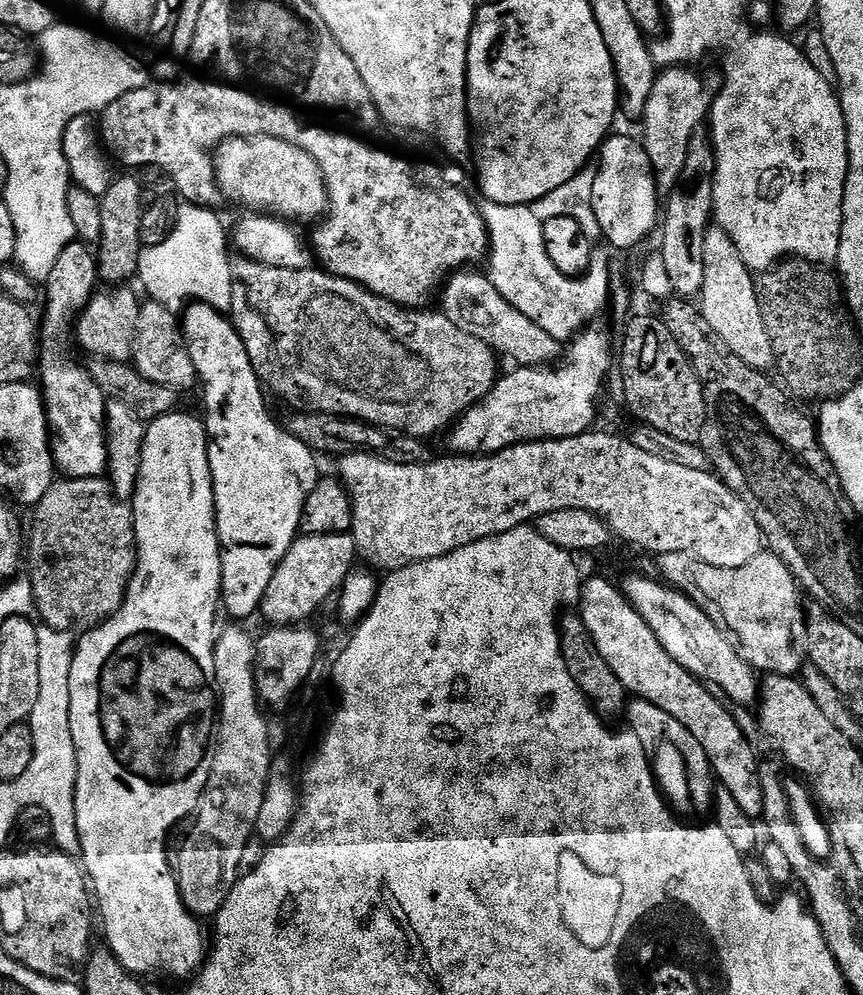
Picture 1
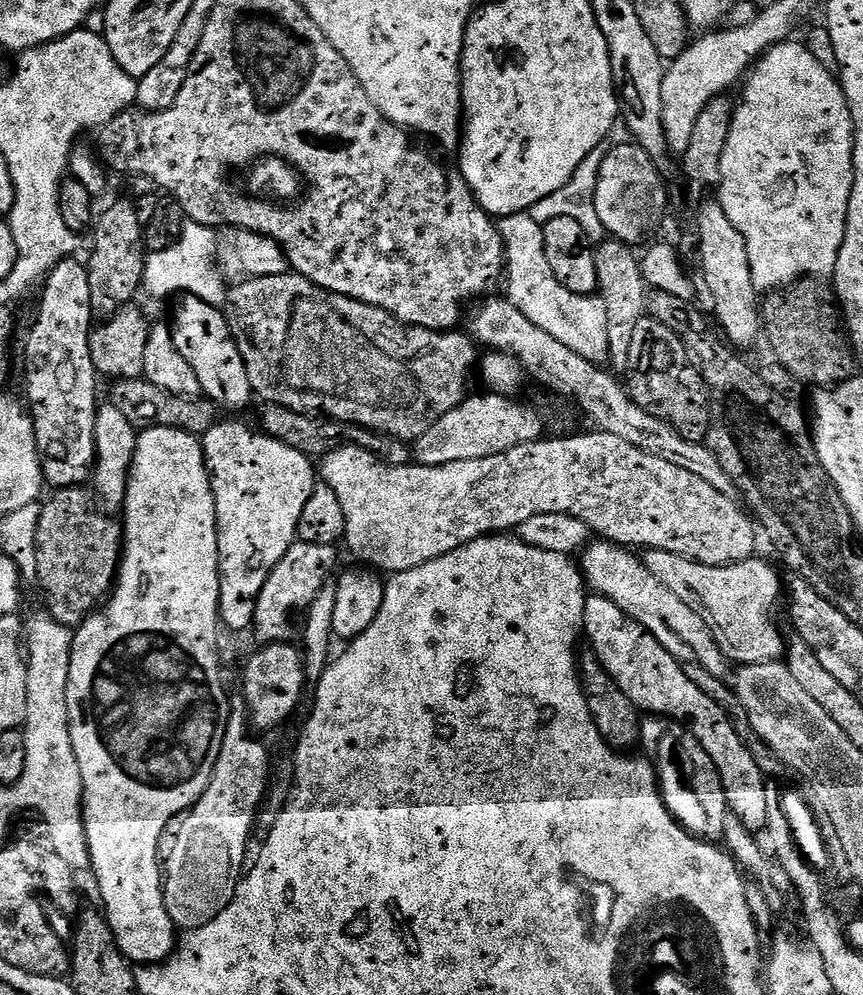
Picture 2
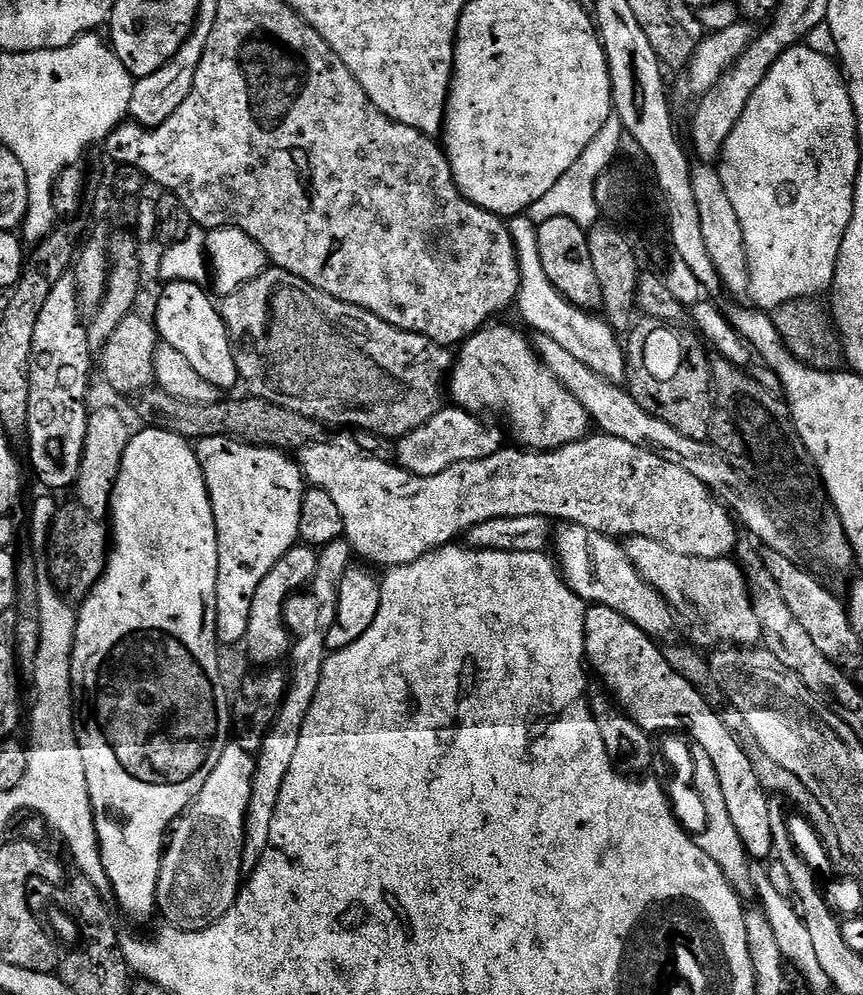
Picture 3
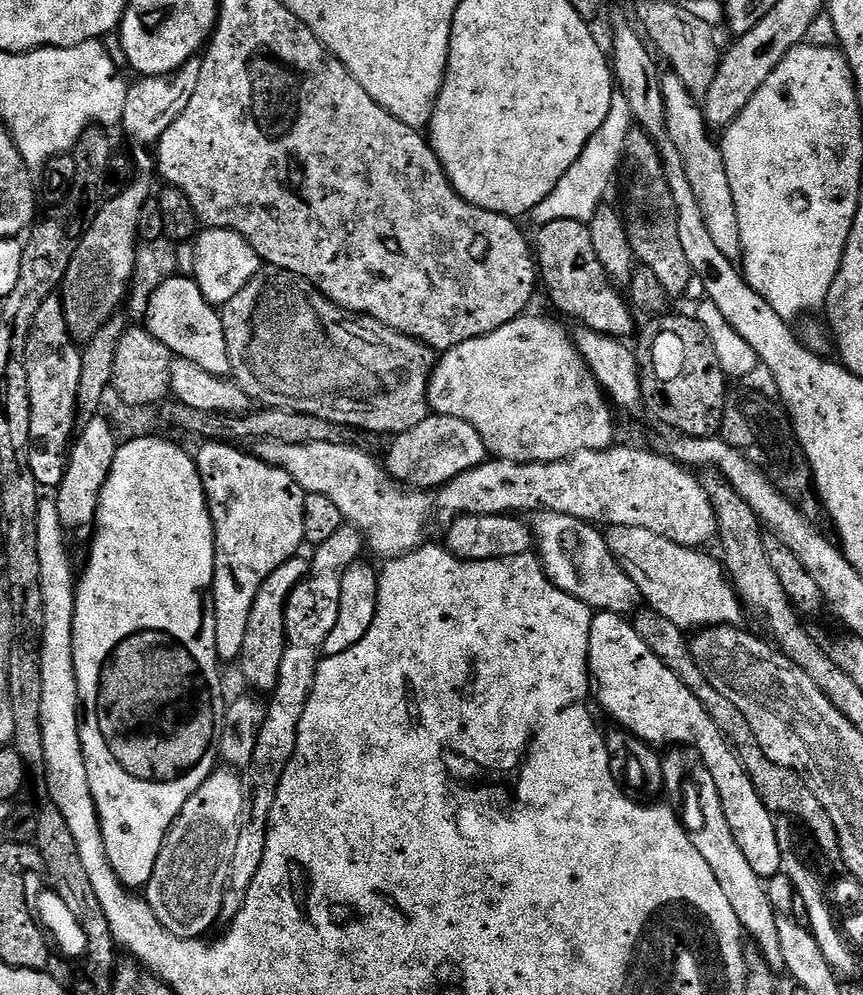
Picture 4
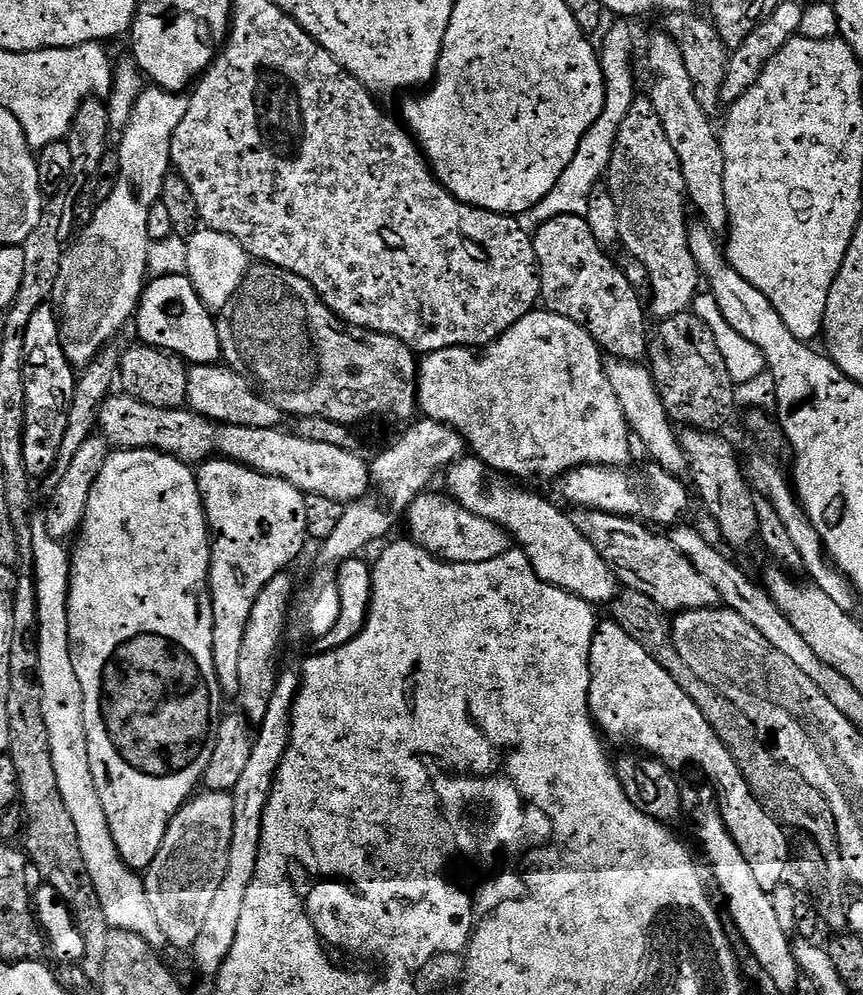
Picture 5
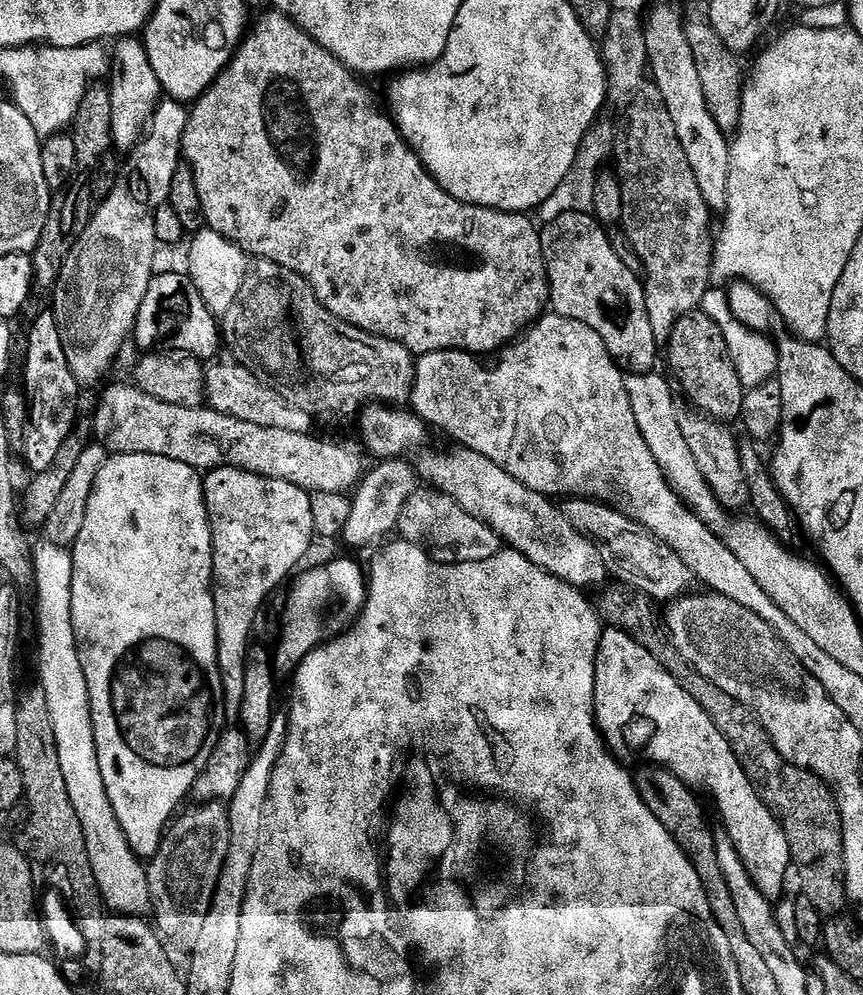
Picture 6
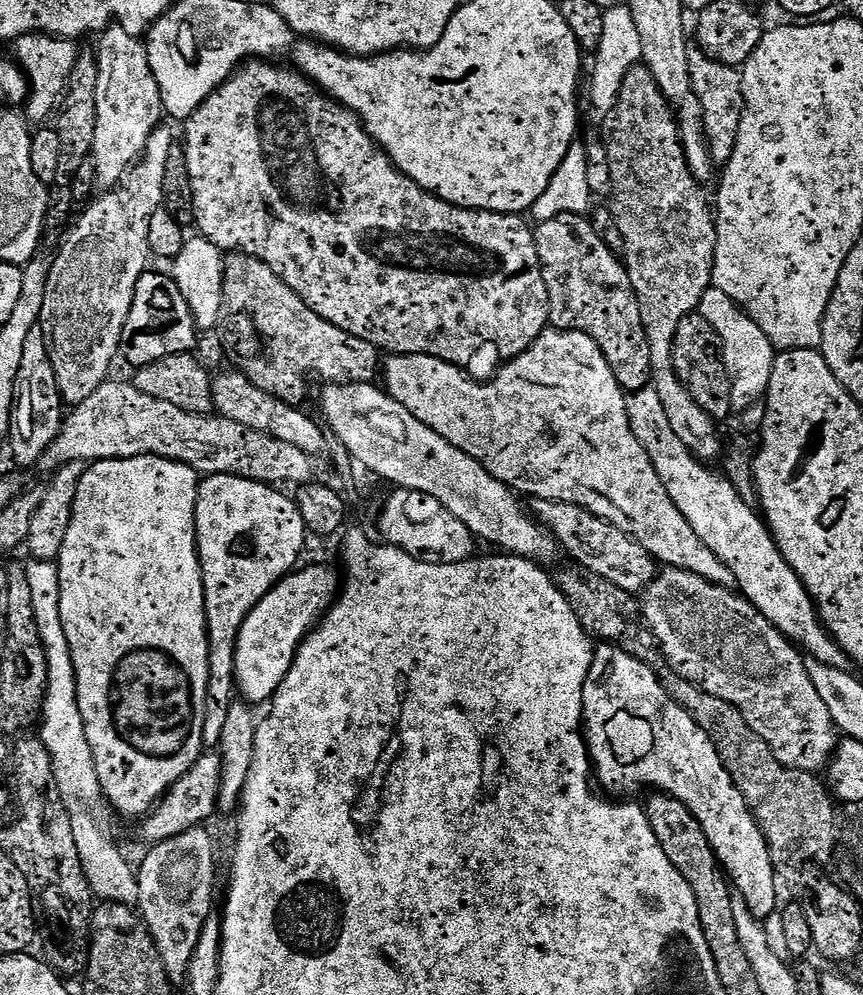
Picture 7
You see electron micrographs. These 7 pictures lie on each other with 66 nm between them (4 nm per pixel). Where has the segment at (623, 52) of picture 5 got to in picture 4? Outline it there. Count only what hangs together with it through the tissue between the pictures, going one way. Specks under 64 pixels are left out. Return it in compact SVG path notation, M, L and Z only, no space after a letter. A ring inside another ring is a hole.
M613 95L610 102L610 114L606 114L606 122L602 122L602 126L598 126L598 130L594 130L594 138L590 138L590 142L586 142L586 146L582 150L582 154L578 154L574 166L570 166L570 170L566 170L566 174L562 174L562 182L558 182L558 186L554 186L554 190L550 190L550 194L542 201L539 209L531 213L530 220L533 220L533 225L539 226L559 220L570 220L584 214L580 212L593 213L598 205L597 202L605 199L604 195L607 194L608 187L612 184L612 175L619 170L620 164L622 168L625 163L624 151L628 135L632 131L634 131L634 121L630 104L626 102L624 96Z

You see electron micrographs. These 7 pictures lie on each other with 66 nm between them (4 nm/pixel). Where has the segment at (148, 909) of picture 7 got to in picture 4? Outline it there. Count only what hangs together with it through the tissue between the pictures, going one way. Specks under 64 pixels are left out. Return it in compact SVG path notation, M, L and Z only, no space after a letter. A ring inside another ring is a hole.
M220 766L208 775L202 786L198 786L198 790L186 802L186 806L182 806L176 821L168 827L164 845L158 854L158 862L154 862L154 874L150 874L150 882L146 886L146 899L158 922L162 922L162 926L166 926L170 934L183 940L198 940L208 934L204 932L210 931L221 919L223 894L227 890L234 849L237 848L241 812L241 777L233 769Z

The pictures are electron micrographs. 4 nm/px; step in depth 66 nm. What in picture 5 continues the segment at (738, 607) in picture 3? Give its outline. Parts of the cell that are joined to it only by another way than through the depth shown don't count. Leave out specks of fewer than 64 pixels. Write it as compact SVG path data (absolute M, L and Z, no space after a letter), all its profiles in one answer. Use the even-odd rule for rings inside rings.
M577 507L571 513L574 526L602 554L606 566L614 573L625 589L646 594L665 613L679 614L689 608L715 608L720 604L720 595L710 582L696 570L692 563L672 545L667 535L651 532L639 519L630 516L615 516L593 508Z

